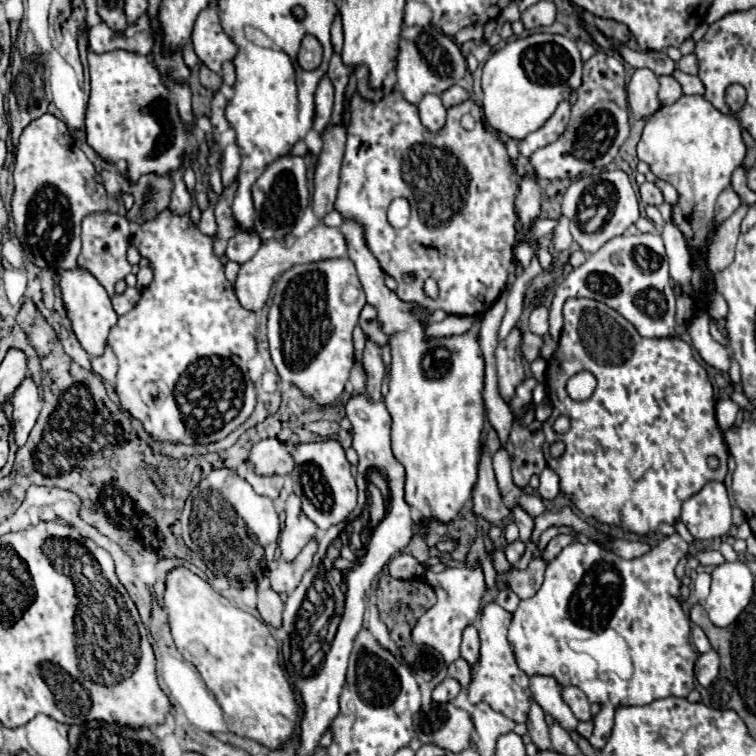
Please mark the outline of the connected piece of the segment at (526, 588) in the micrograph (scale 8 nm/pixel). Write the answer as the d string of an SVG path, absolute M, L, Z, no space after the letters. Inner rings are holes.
M535 558L531 560L529 568L527 570L515 570L511 568L509 572L505 574L499 574L499 580L501 580L501 588L505 584L511 586L511 590L521 598L531 598L543 584L543 572L545 572L545 562L543 558Z

